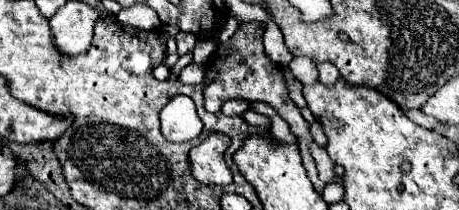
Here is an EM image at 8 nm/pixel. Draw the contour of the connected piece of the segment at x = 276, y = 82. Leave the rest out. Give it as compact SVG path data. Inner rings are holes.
M247 22L247 24L241 24L241 26L239 26L239 30L231 36L231 40L229 40L227 44L219 46L219 48L213 52L213 56L211 56L209 62L205 64L205 90L203 90L205 108L207 108L207 112L219 112L219 108L221 108L227 100L233 99L246 99L250 102L267 102L267 104L271 104L273 108L277 108L277 114L291 126L293 134L297 136L299 150L301 150L301 156L303 156L303 166L305 166L305 170L307 170L309 180L313 182L315 190L317 190L319 194L323 194L325 182L321 182L321 180L317 178L315 160L313 160L313 156L311 156L313 136L311 136L311 132L309 132L309 124L307 124L305 118L301 116L301 110L295 106L295 102L289 98L285 80L283 80L283 70L265 56L263 44L261 44L261 36L263 36L261 24L259 24L259 22Z

